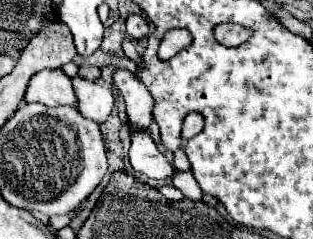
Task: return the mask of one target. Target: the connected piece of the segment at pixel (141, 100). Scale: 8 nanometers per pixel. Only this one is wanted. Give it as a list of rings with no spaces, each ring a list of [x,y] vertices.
[[[126,69],[114,71],[114,81],[126,101],[126,117],[130,129],[146,129],[152,121],[152,107],[154,101],[150,93],[144,89],[144,85],[136,79],[134,73]]]

